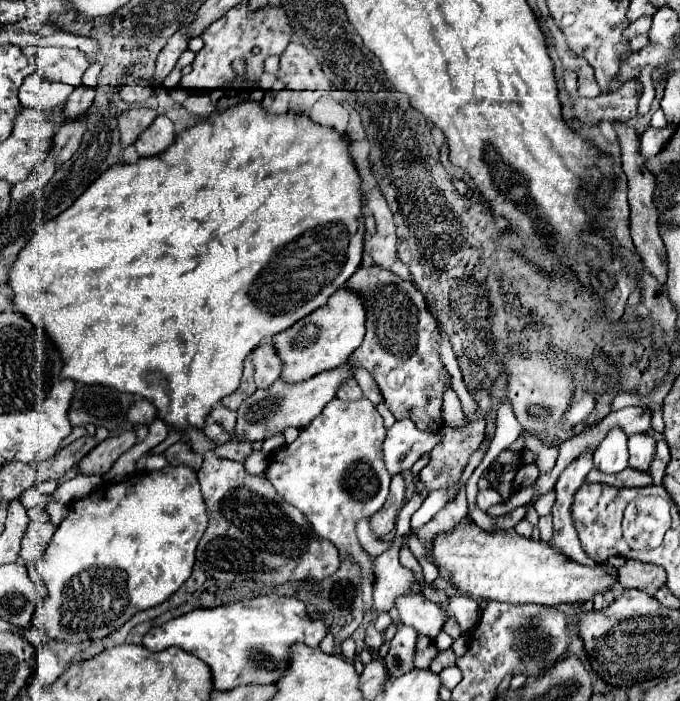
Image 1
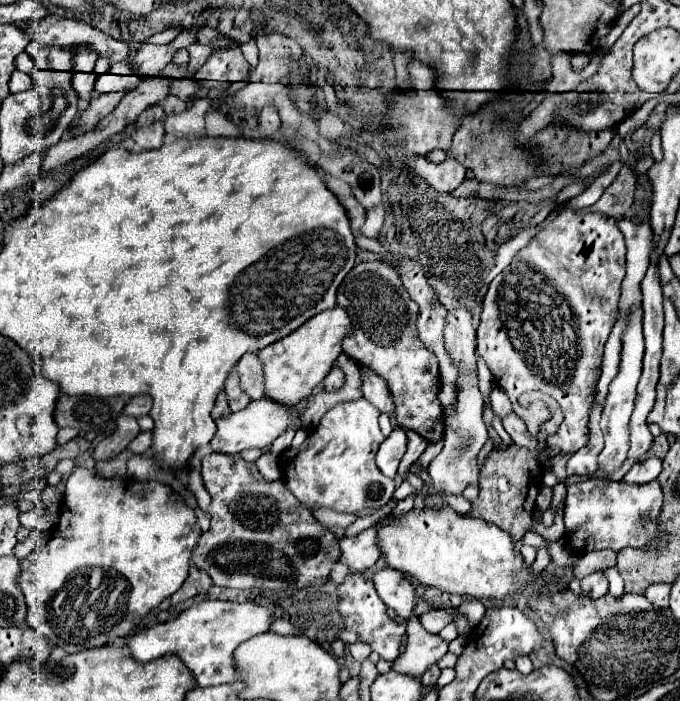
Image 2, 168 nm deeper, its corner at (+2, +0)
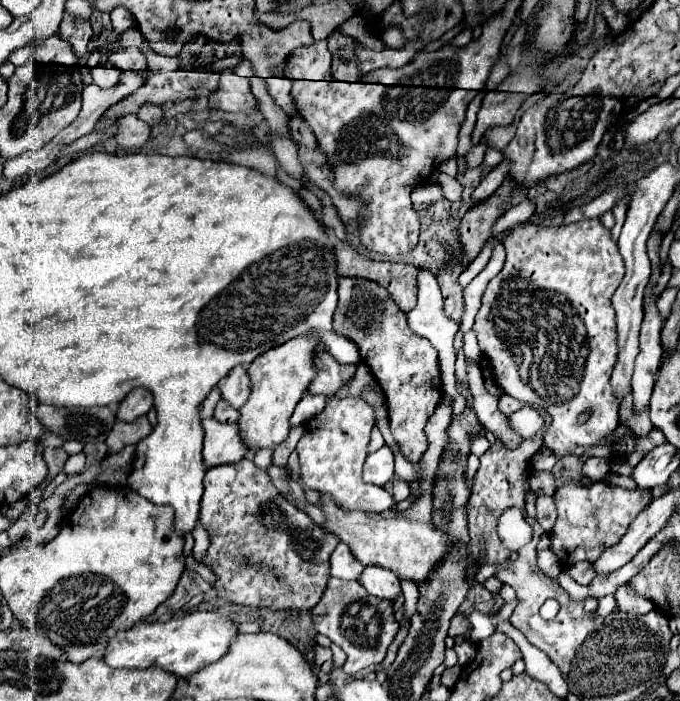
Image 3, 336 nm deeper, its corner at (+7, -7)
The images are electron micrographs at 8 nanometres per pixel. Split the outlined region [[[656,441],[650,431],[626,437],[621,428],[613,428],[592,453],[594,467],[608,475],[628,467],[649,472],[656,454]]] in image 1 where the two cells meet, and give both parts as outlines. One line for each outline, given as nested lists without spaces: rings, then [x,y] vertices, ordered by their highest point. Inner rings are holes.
[[[613,428],[592,453],[594,467],[601,473],[618,474],[628,468],[628,437],[621,428]]]
[[[650,431],[628,437],[628,467],[640,472],[649,472],[656,454],[656,441]]]

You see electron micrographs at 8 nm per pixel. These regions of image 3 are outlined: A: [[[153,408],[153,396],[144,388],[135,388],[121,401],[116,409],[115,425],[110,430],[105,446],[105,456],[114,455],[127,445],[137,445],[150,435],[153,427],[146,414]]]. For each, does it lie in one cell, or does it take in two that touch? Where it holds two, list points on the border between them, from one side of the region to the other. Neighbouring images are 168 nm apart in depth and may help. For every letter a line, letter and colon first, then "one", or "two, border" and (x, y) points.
A: two, border (145, 416), (138, 416), (133, 421), (117, 420)

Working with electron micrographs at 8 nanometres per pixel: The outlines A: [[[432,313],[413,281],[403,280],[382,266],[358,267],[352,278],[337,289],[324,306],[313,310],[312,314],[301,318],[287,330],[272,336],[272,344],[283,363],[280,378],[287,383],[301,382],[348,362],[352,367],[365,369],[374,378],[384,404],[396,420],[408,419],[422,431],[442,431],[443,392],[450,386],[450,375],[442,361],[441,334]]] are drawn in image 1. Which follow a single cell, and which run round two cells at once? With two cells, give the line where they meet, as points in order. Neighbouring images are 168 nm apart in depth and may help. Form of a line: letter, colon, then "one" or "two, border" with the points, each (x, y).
A: two, border (343, 285), (354, 289), (361, 296), (366, 313), (362, 341), (348, 356), (347, 361)

